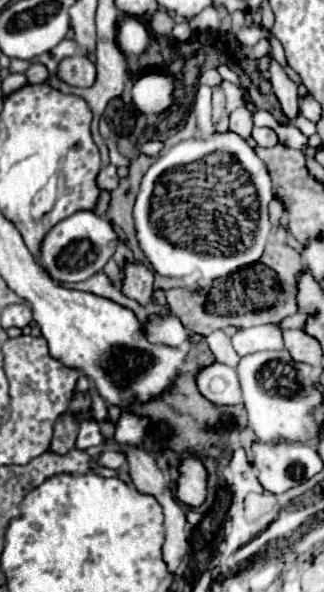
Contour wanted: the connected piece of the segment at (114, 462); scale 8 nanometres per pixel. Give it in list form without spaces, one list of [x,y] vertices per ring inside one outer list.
[[[108,447],[98,457],[98,465],[108,467],[108,469],[120,469],[124,463],[126,463],[126,453],[122,449],[116,449],[116,447]]]

